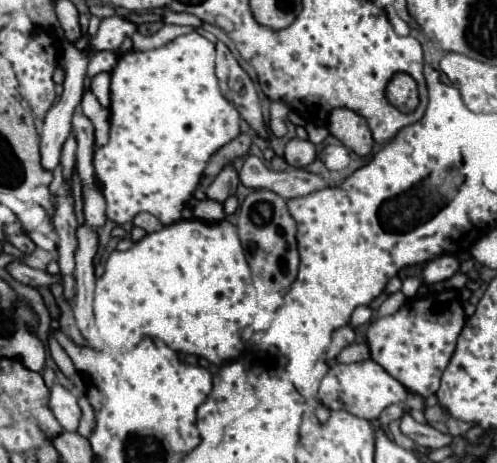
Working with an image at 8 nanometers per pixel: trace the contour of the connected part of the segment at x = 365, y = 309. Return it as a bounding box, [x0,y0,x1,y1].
[351,306,373,328]

